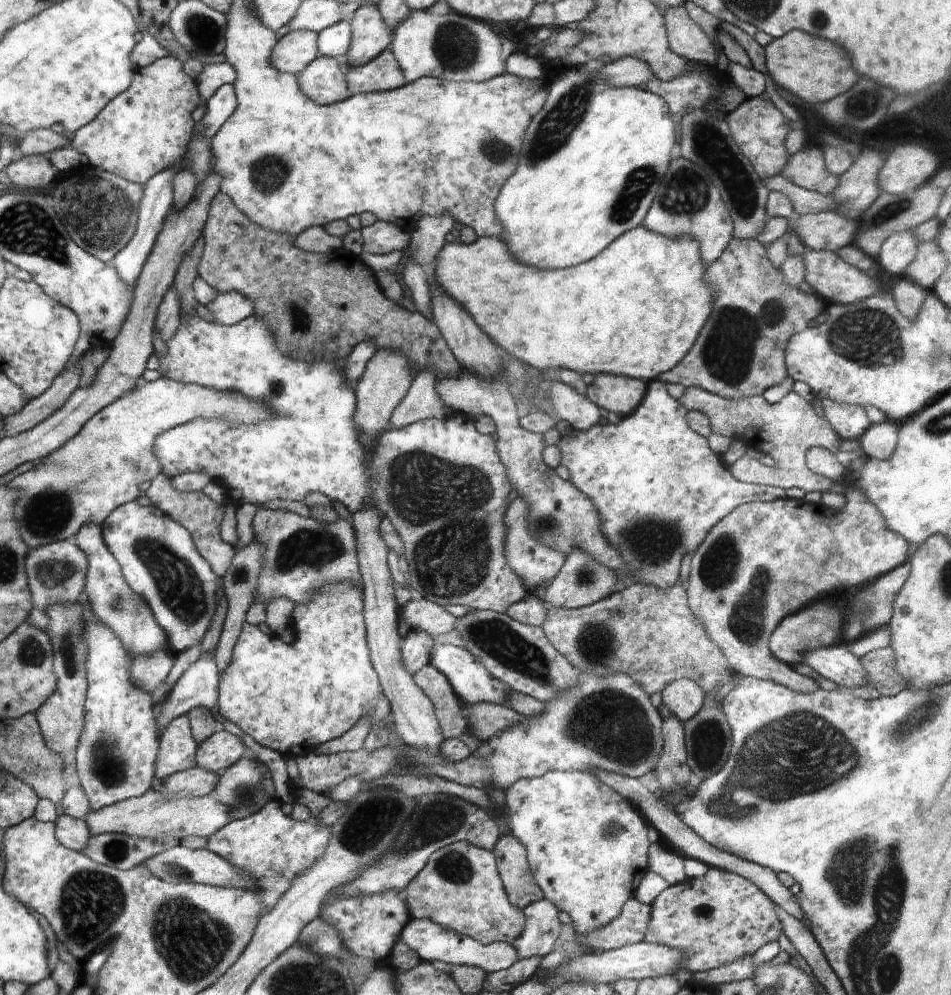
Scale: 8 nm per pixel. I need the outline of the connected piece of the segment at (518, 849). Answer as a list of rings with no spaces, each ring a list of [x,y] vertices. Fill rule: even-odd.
[[[503,832],[491,851],[496,852],[496,856],[500,856],[500,872],[504,872],[503,884],[508,884],[507,895],[512,896],[512,904],[516,904],[516,907],[523,910],[530,903],[545,898],[545,894],[530,872],[524,845],[511,832]]]

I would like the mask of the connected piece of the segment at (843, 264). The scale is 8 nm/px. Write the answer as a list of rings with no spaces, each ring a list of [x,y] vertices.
[[[806,248],[801,256],[805,264],[805,281],[814,289],[814,294],[837,305],[849,305],[870,299],[883,289],[878,277],[870,277],[866,271],[848,264],[843,257],[832,251],[815,251]]]

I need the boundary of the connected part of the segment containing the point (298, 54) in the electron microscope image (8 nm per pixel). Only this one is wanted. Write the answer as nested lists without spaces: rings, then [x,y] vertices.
[[[308,29],[291,30],[279,39],[273,51],[273,65],[297,75],[319,56],[318,33]]]

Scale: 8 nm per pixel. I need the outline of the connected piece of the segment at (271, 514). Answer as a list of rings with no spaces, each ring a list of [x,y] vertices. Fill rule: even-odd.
[[[258,508],[253,514],[252,526],[254,528],[254,539],[257,540],[257,543],[261,546],[263,550],[263,566],[260,571],[258,578],[257,590],[255,591],[254,600],[264,599],[265,602],[268,602],[272,597],[281,596],[289,598],[293,604],[294,603],[305,603],[312,593],[316,591],[321,591],[322,587],[325,587],[328,583],[335,583],[336,581],[350,581],[351,583],[358,583],[363,588],[363,583],[361,582],[362,573],[359,571],[359,561],[358,561],[358,545],[355,541],[355,530],[352,528],[350,520],[341,519],[335,523],[324,523],[321,519],[314,519],[312,516],[303,517],[302,515],[297,515],[296,513],[290,511]]]

